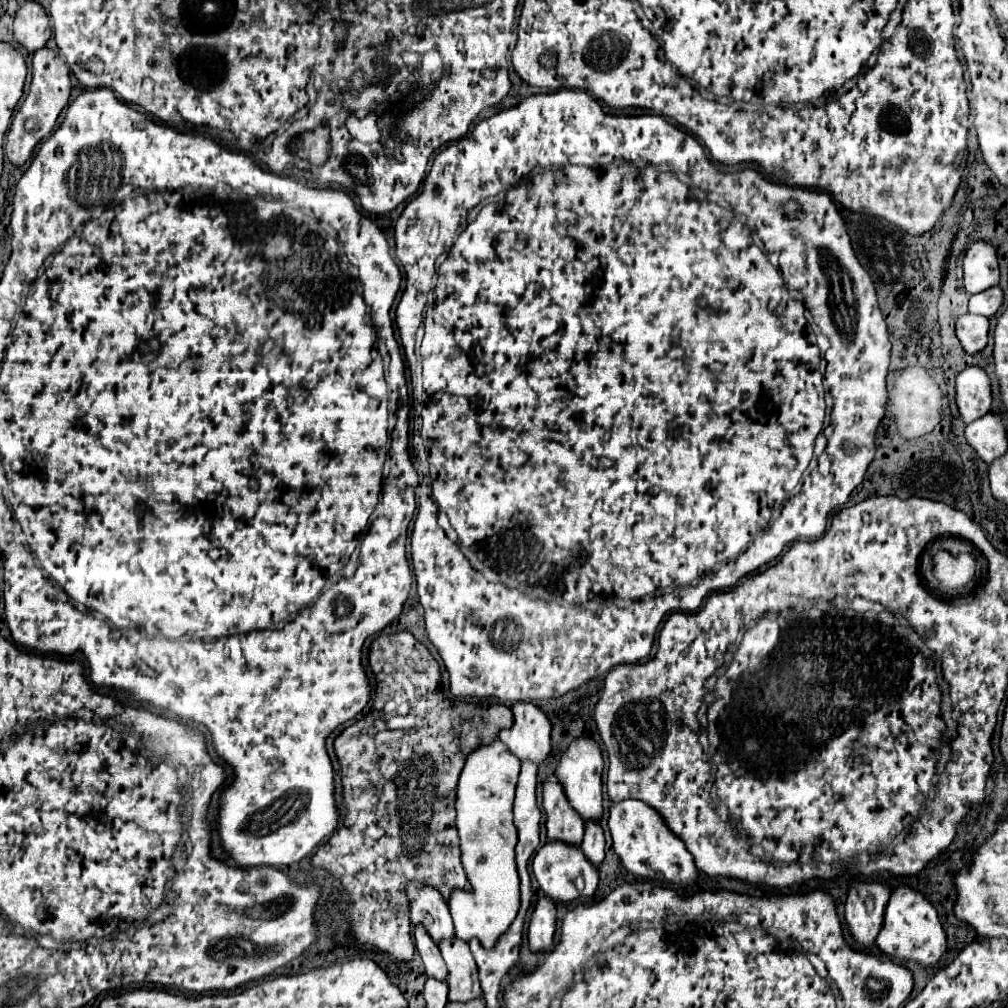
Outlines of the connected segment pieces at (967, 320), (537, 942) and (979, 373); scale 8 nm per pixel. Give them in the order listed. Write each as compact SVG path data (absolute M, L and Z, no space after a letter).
M965 314L957 320L957 340L967 354L981 352L987 346L989 320L977 314Z
M539 898L531 922L529 922L529 946L531 952L545 952L553 946L553 936L555 936L555 904L551 898Z
M965 368L955 380L955 392L959 416L965 424L979 420L991 410L991 382L981 368Z

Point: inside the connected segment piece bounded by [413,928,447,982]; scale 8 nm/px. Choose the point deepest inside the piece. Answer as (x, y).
(434, 966)

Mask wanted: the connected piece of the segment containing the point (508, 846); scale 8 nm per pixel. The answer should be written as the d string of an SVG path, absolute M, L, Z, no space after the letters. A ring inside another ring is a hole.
M499 740L493 742L493 746L483 746L481 750L473 752L465 768L459 776L457 784L457 830L461 838L461 862L465 868L465 874L473 886L473 892L455 890L449 898L449 910L455 924L455 936L471 942L477 938L483 948L493 948L497 940L507 932L509 924L515 920L519 910L519 876L515 868L515 844L517 844L517 828L513 824L513 798L515 798L515 786L519 778L521 762L501 746Z

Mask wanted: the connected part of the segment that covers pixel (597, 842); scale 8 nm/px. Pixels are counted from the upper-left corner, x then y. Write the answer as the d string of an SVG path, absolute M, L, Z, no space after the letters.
M587 822L585 824L585 838L581 844L581 852L585 854L585 858L589 858L589 862L599 870L605 858L605 838L603 838L603 830L599 824L595 822Z

